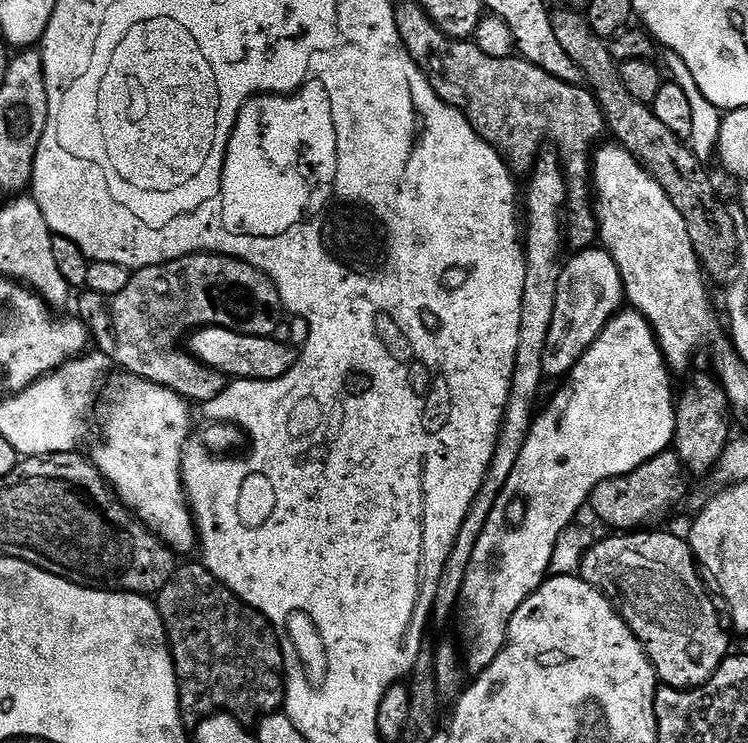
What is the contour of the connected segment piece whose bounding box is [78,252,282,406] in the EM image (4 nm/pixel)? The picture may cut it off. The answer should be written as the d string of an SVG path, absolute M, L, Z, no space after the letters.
M198 252L165 264L133 271L130 282L126 282L126 290L111 298L102 294L84 294L80 300L78 316L88 329L94 344L118 367L125 368L129 377L166 386L166 390L174 390L174 394L182 399L202 406L222 394L226 377L196 359L191 351L184 349L183 352L180 349L180 339L184 335L185 339L197 328L229 328L247 336L275 337L279 333L276 331L280 328L280 314L282 315L282 305L279 292L271 278L265 276L262 270L233 256Z

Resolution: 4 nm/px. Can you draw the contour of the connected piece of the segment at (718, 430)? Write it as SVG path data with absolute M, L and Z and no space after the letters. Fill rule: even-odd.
M711 375L696 376L684 393L679 393L676 404L676 434L674 451L689 473L704 476L715 469L730 439L728 433L728 412L730 405L724 389Z

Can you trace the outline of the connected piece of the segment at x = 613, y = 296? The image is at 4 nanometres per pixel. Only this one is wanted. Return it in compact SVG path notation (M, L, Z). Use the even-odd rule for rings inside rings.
M589 246L572 255L574 256L569 261L567 259L560 269L554 316L544 346L543 370L549 377L567 377L582 353L597 340L608 321L623 307L626 298L617 263L603 247Z

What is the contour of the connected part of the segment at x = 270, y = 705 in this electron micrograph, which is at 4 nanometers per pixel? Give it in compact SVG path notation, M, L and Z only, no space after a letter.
M196 562L196 564L181 563L177 567L176 572L170 578L170 582L166 582L166 586L158 594L158 607L164 629L168 635L168 648L172 652L172 661L176 667L176 685L180 691L180 716L183 718L185 725L195 726L201 720L215 714L233 716L235 720L241 722L249 722L248 720L256 722L263 716L281 711L284 702L284 655L280 649L280 636L277 629L268 623L268 619L261 612L257 612L249 604L241 602L221 580L214 578L214 574L210 574L210 570L200 562Z

